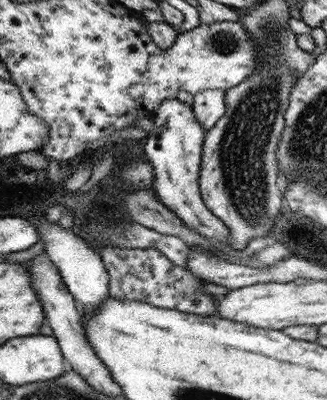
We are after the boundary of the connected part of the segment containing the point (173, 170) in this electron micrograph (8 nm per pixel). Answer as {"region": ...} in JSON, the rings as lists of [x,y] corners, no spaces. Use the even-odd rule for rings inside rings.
{"region":[[[176,98],[164,99],[158,103],[150,119],[154,127],[146,136],[142,150],[154,170],[150,183],[156,199],[190,230],[228,245],[228,228],[202,205],[198,193],[201,145],[206,131],[196,123],[192,107]]]}

